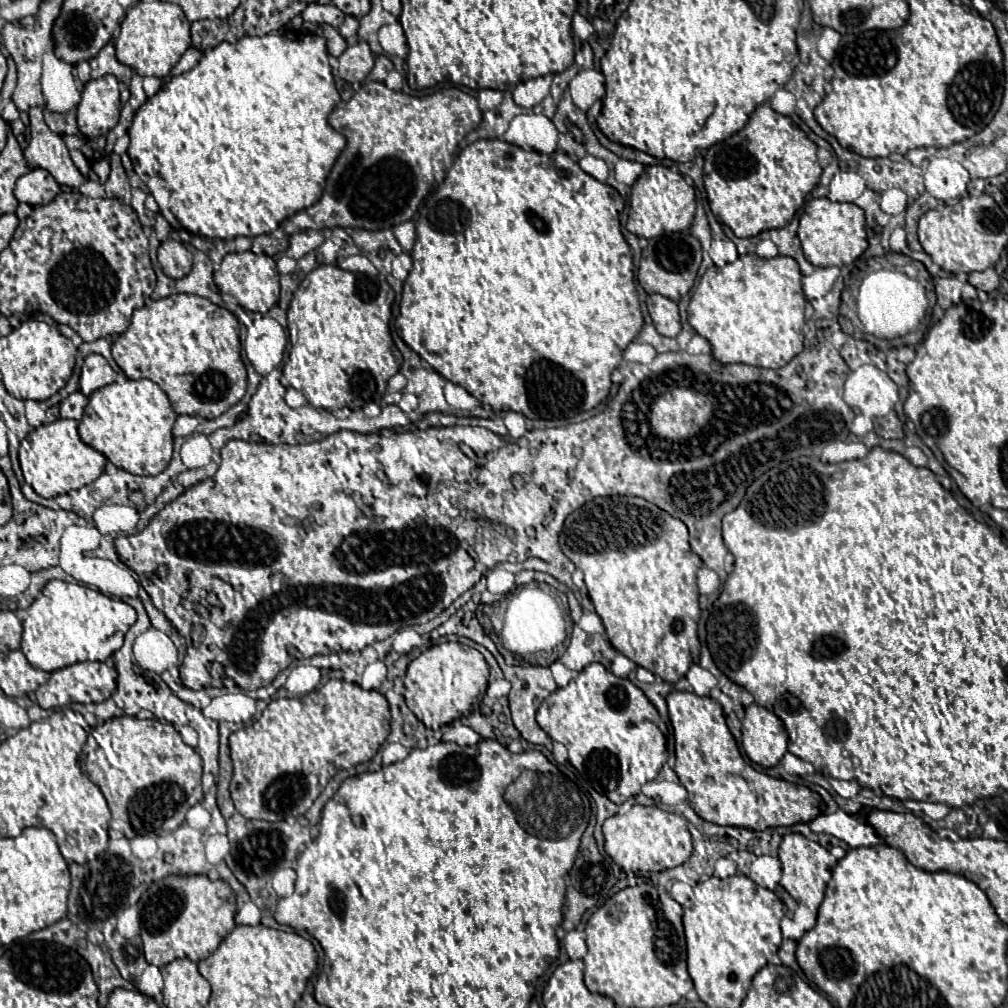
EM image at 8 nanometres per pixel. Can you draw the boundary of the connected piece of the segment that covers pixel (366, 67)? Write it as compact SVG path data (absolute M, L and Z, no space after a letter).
M360 40L358 44L350 46L338 58L338 62L340 62L340 66L338 66L340 78L344 78L346 82L362 82L374 66L374 54L372 54L370 46L364 40Z

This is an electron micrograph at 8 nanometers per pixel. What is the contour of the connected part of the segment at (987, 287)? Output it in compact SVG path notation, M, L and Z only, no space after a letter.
M988 268L984 272L972 272L968 274L968 282L978 288L978 290L984 290L984 292L992 292L998 288L1000 284L1000 276L996 274L994 268Z

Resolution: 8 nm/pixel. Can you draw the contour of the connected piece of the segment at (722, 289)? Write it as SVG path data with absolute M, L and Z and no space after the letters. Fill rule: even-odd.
M744 254L738 256L736 262L726 264L724 268L712 266L704 272L692 294L687 313L690 326L712 344L712 354L722 364L742 362L750 366L776 370L786 366L796 354L802 352L804 308L806 296L802 290L802 274L794 258L790 256L760 258L756 254Z

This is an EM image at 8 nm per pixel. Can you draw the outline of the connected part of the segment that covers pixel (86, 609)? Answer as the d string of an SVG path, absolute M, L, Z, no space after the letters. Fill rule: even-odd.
M50 580L26 610L20 650L34 668L54 672L76 662L104 662L124 642L124 634L136 622L136 610L120 598L104 596L84 584Z

